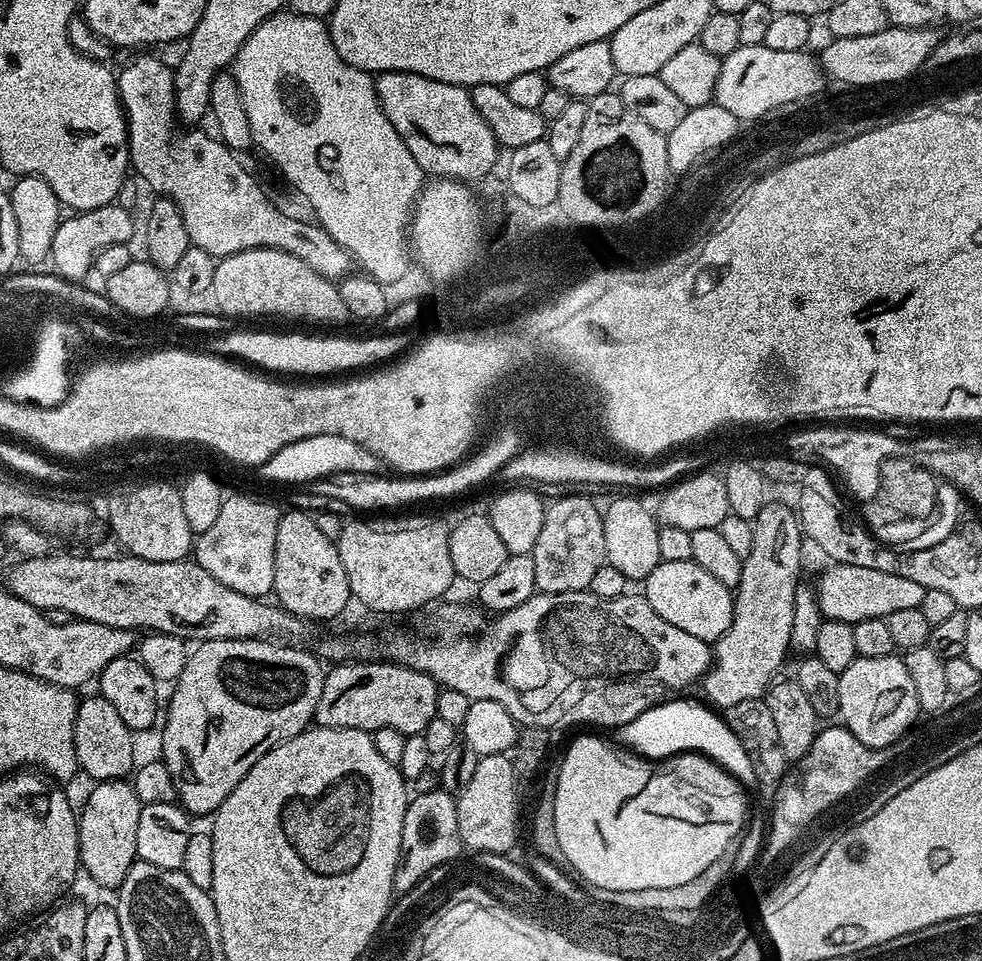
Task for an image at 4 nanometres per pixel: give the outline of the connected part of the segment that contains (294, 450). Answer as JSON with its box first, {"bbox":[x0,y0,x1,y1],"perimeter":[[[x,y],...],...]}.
{"bbox":[258,435,388,486],"perimeter":[[[315,435],[287,443],[258,468],[258,472],[266,480],[305,486],[341,472],[382,476],[388,471],[388,464],[380,456],[348,438],[342,438],[341,435]]]}

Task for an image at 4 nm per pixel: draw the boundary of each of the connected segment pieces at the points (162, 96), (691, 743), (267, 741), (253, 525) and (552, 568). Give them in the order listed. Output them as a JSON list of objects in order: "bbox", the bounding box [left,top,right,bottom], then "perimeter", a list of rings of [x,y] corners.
[{"bbox":[118,56,354,282],"perimeter":[[[140,56],[137,60],[132,60],[125,66],[121,72],[118,72],[118,91],[120,93],[120,106],[124,110],[124,120],[128,123],[128,158],[130,161],[130,168],[133,173],[141,180],[150,182],[152,191],[159,194],[161,197],[167,198],[175,202],[178,210],[182,214],[182,222],[186,222],[186,234],[188,235],[189,245],[193,248],[200,248],[206,254],[210,254],[214,258],[223,258],[226,256],[233,256],[239,252],[246,250],[254,250],[255,248],[273,248],[274,250],[282,250],[286,254],[294,254],[294,258],[298,258],[302,262],[306,262],[306,266],[310,266],[310,270],[314,270],[318,274],[322,274],[327,280],[333,282],[340,282],[353,271],[354,261],[345,248],[338,242],[334,242],[334,238],[330,238],[330,234],[326,229],[320,227],[319,224],[313,222],[311,219],[299,220],[296,216],[287,216],[284,212],[279,212],[276,209],[276,204],[270,197],[264,193],[264,188],[251,176],[250,173],[244,169],[244,164],[239,155],[233,149],[229,148],[223,140],[217,138],[215,135],[207,136],[204,132],[196,132],[200,130],[180,130],[184,132],[175,132],[178,128],[178,121],[176,118],[176,95],[174,94],[174,82],[172,81],[174,72],[171,67],[167,68],[162,61],[156,56]]]},{"bbox":[617,700,757,789],"perimeter":[[[667,700],[663,704],[638,715],[632,722],[619,727],[617,734],[621,742],[636,751],[639,757],[651,760],[667,759],[670,756],[681,755],[685,752],[695,752],[705,755],[715,761],[735,777],[745,789],[757,787],[756,771],[750,756],[746,753],[734,734],[732,728],[716,712],[712,714],[709,707],[684,700]]]},{"bbox":[159,638,325,818],"perimeter":[[[268,638],[259,640],[205,640],[197,643],[189,651],[186,670],[182,670],[182,674],[174,681],[173,688],[176,689],[173,690],[172,697],[168,700],[168,717],[165,718],[164,729],[160,732],[161,753],[159,752],[166,770],[170,770],[170,778],[174,780],[176,800],[189,817],[205,816],[205,818],[208,818],[215,814],[222,806],[222,802],[226,802],[226,798],[234,790],[234,786],[238,786],[238,782],[242,782],[242,778],[246,778],[250,766],[254,766],[254,762],[258,762],[258,758],[265,756],[269,750],[278,746],[284,740],[294,738],[313,723],[318,698],[322,698],[325,665],[315,655],[312,657],[310,653],[303,652],[300,648],[287,648],[284,644],[287,643],[273,642]]]},{"bbox":[194,494,281,598],"perimeter":[[[242,494],[227,495],[217,521],[194,540],[194,559],[218,582],[247,596],[264,598],[272,592],[278,522],[281,511],[266,502]]]},{"bbox":[531,496,606,594],"perimeter":[[[560,496],[544,509],[542,531],[531,550],[537,592],[566,594],[583,592],[590,578],[606,562],[606,534],[601,509],[584,496]]]}]

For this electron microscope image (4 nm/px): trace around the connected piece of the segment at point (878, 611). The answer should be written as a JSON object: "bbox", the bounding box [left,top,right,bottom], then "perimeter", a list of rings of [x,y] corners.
{"bbox":[814,563,925,625],"perimeter":[[[833,563],[814,583],[820,615],[826,620],[837,620],[853,625],[866,618],[883,618],[897,610],[914,610],[920,607],[925,588],[911,578],[898,578],[886,570],[870,570],[866,566]]]}

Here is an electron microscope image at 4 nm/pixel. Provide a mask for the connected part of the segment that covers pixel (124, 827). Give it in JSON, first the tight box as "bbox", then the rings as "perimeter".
{"bbox":[78,779,142,889],"perimeter":[[[127,779],[102,780],[84,800],[84,809],[78,812],[78,842],[80,843],[80,868],[88,871],[88,876],[104,888],[119,889],[126,878],[126,870],[138,858],[138,818],[142,807],[138,794],[134,794]]]}

